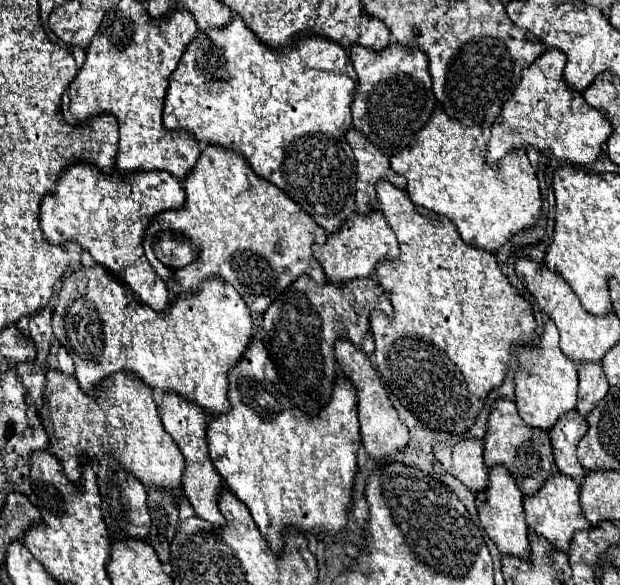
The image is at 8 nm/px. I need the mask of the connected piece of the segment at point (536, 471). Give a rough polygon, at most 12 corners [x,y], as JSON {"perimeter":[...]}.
{"perimeter":[[496,402],[484,436],[488,468],[506,466],[522,494],[558,472],[548,434],[516,404]]}

